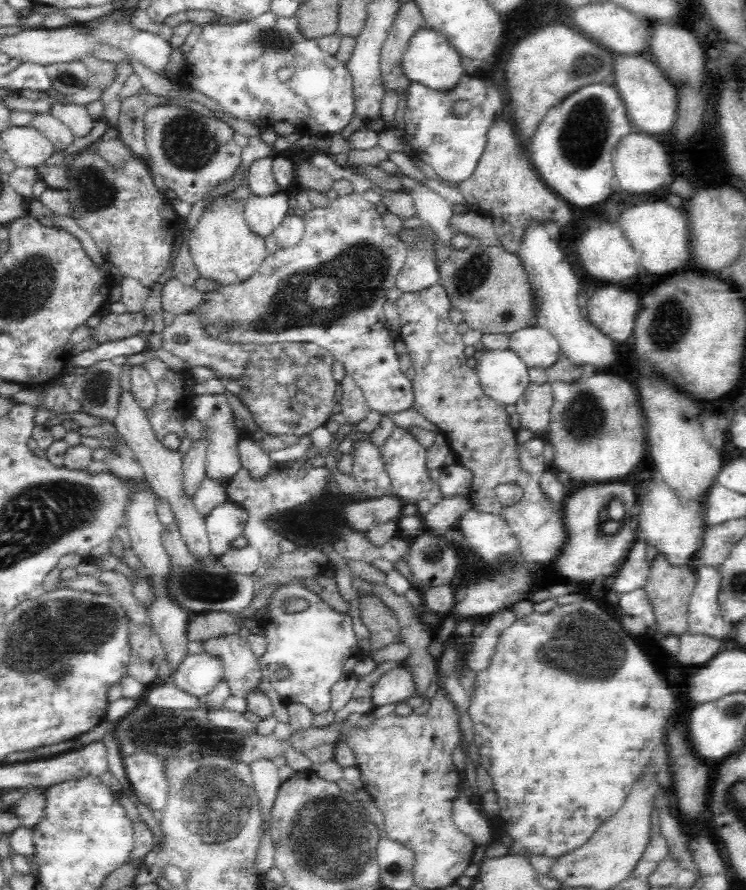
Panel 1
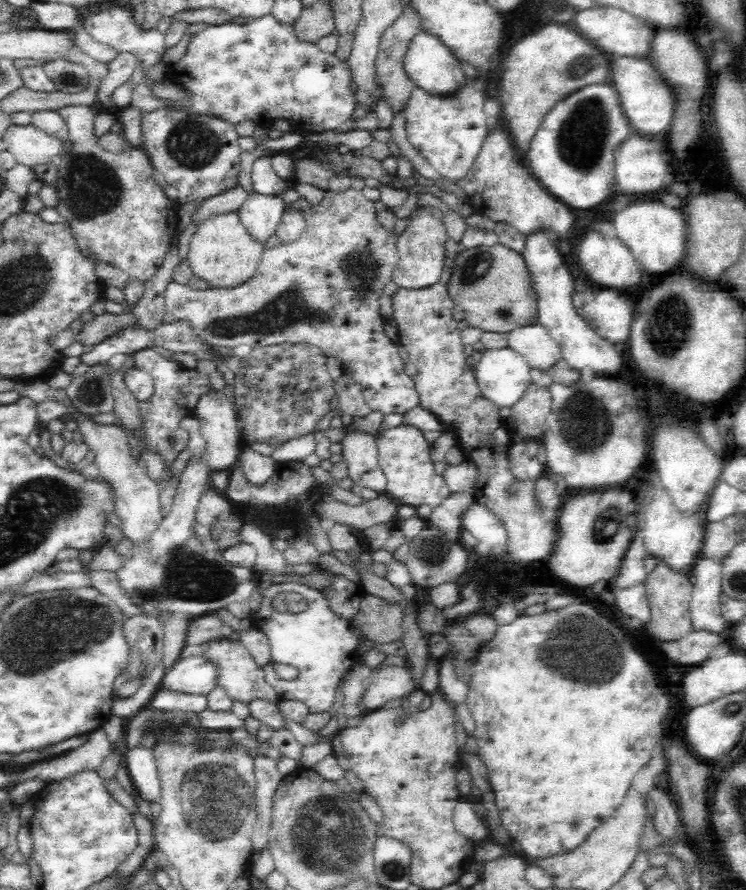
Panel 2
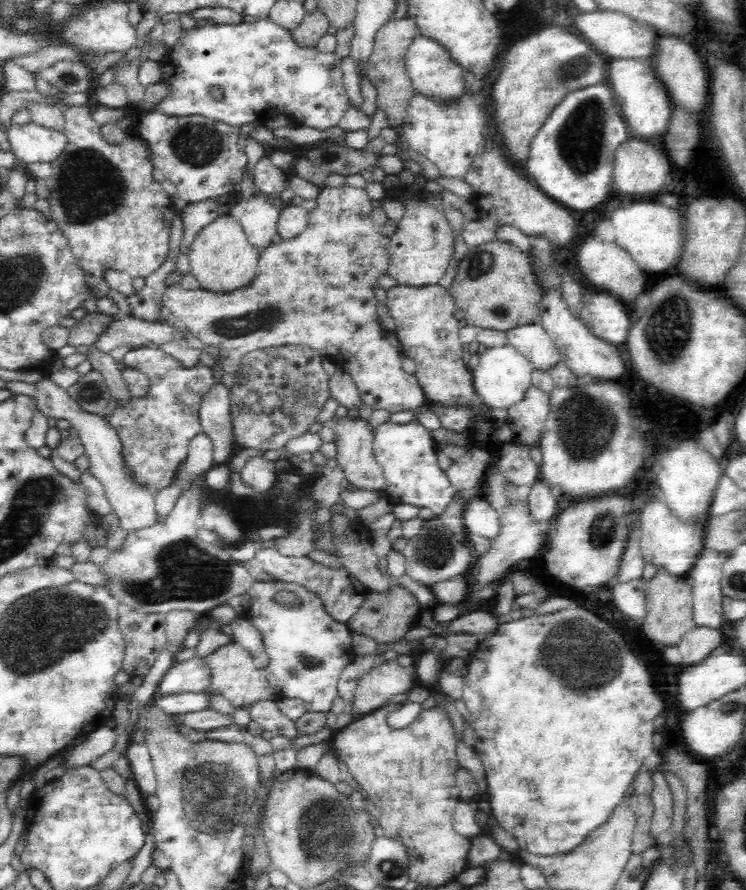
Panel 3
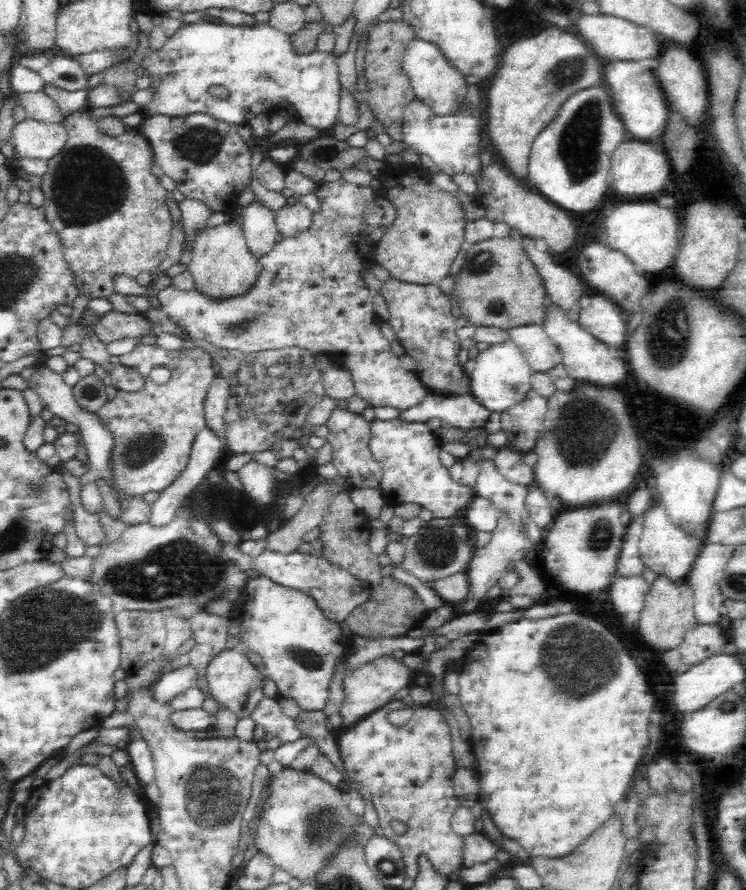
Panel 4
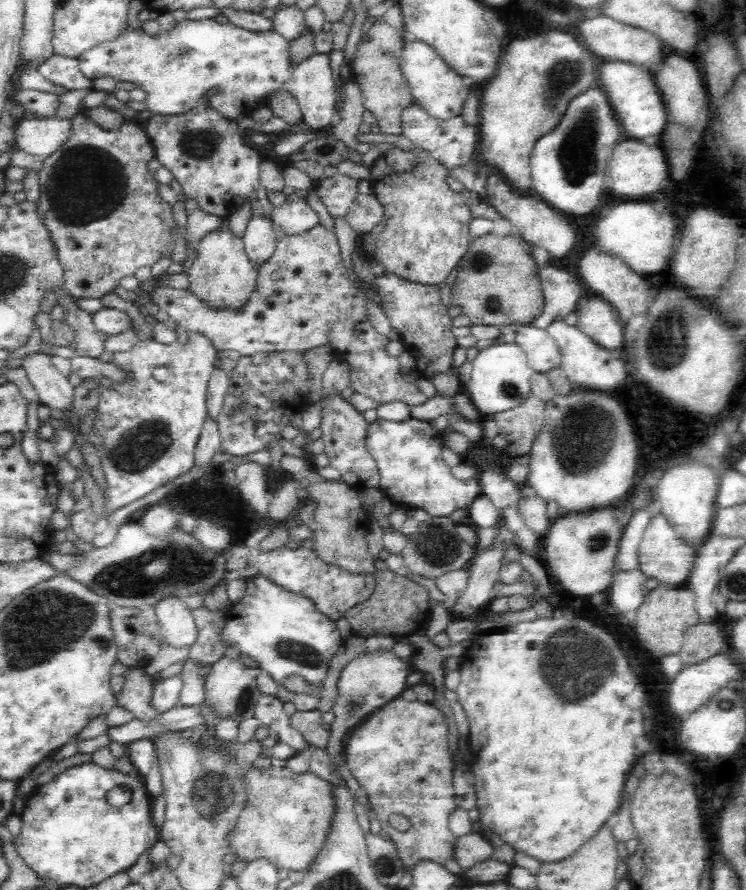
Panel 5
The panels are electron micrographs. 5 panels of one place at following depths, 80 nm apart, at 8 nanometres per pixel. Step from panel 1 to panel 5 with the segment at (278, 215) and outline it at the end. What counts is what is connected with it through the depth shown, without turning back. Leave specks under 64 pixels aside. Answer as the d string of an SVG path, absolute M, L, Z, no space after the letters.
M252 214L243 242L248 261L252 262L252 267L259 272L258 269L271 260L275 252L277 240L272 220Z

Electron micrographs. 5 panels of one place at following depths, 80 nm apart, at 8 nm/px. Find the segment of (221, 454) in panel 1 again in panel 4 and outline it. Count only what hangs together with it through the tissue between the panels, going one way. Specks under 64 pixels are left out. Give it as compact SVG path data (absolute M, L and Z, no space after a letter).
M216 376L210 384L205 402L206 426L212 427L220 439L223 438L223 414L229 396L230 383L222 376Z

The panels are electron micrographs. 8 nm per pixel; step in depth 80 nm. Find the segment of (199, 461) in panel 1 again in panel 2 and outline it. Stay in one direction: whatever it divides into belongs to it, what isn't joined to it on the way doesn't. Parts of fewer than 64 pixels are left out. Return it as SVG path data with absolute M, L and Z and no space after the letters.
M189 459L186 468L180 476L169 511L163 515L163 520L143 541L132 541L132 548L128 556L121 556L121 567L115 570L119 589L139 608L142 615L158 614L160 612L186 613L201 616L226 609L230 603L248 598L257 586L257 574L254 570L243 566L236 566L226 562L223 553L215 546L208 546L195 535L197 526L196 512L202 492L208 485L208 468L206 463Z

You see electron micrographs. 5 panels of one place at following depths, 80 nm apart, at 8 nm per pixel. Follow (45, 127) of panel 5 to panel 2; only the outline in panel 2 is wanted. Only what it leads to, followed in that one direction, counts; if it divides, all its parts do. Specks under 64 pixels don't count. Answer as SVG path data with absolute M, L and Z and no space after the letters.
M32 123L26 126L11 124L4 132L3 141L6 143L6 150L14 156L16 162L30 168L55 161L66 143Z

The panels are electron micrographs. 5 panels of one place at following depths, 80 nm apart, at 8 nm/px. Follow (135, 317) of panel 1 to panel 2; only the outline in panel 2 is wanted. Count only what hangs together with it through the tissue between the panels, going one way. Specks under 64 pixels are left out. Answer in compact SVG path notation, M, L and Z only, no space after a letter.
M130 311L121 314L98 314L90 322L82 324L80 332L76 336L74 335L73 342L80 342L84 346L94 346L107 336L134 324L134 316Z

